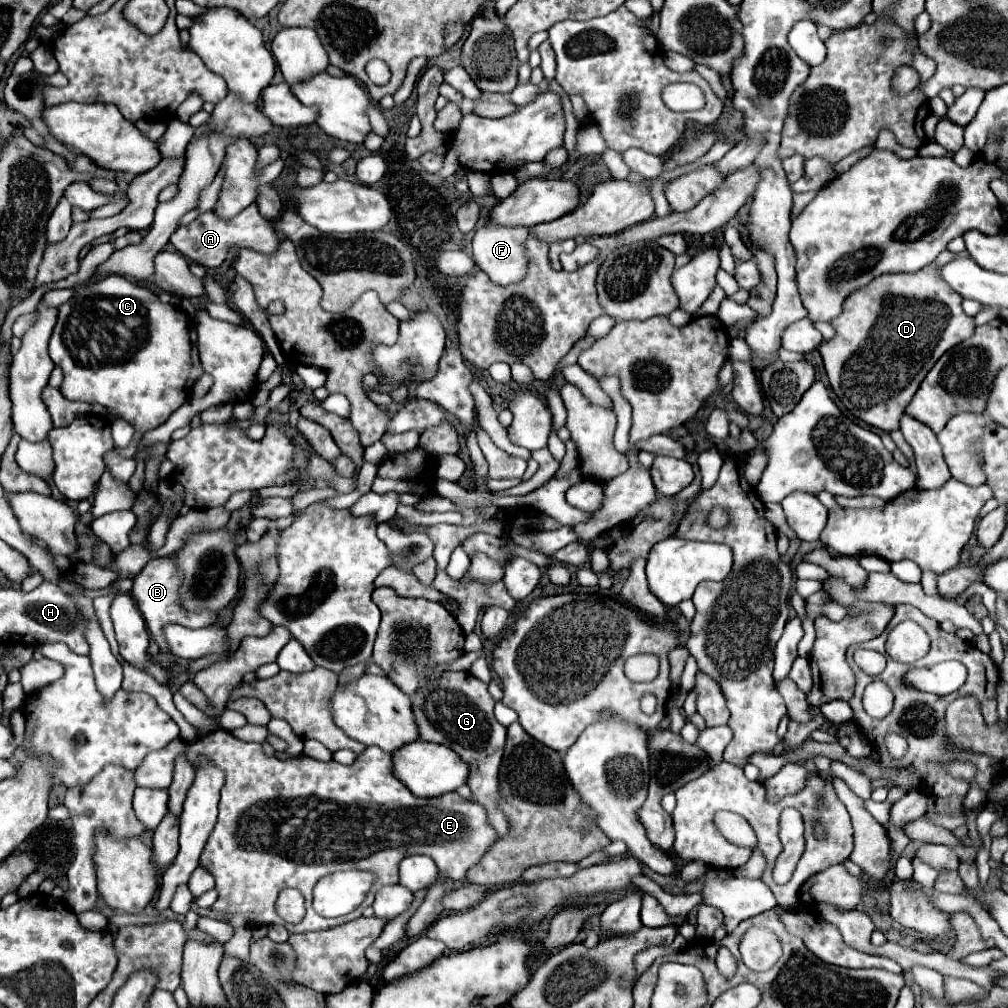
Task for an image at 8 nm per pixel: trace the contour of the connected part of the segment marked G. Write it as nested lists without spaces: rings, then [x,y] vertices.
[[[445,671],[439,679],[429,679],[421,683],[417,693],[411,695],[411,707],[419,729],[419,739],[441,743],[459,753],[463,761],[467,761],[471,769],[467,777],[471,801],[483,805],[487,809],[487,821],[491,821],[491,827],[499,835],[505,835],[509,827],[505,815],[497,809],[497,775],[507,731],[501,723],[497,723],[493,715],[493,705],[495,701],[489,695],[487,685],[467,671]]]

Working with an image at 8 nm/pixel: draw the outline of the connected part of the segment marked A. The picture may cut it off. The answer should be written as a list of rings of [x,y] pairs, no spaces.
[[[249,205],[239,215],[229,217],[229,219],[221,219],[213,211],[201,213],[189,225],[179,227],[171,235],[171,243],[181,255],[195,261],[197,265],[203,265],[205,269],[215,269],[227,259],[227,253],[233,247],[247,247],[247,249],[255,249],[259,253],[273,253],[277,249],[277,245],[279,245],[279,239],[275,235],[273,223],[267,221],[265,217],[261,217],[257,205]]]

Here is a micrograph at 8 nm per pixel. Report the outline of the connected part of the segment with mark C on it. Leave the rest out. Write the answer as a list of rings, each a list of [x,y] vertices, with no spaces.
[[[107,275],[87,287],[75,291],[75,295],[63,303],[57,315],[49,339],[49,355],[55,365],[63,369],[63,397],[71,401],[99,403],[113,411],[135,429],[135,441],[127,449],[117,449],[117,455],[127,459],[137,453],[137,443],[145,431],[163,425],[173,411],[177,411],[191,395],[191,385],[199,377],[199,357],[195,347],[195,327],[183,309],[163,305],[155,293],[145,287],[133,285],[125,277]]]

